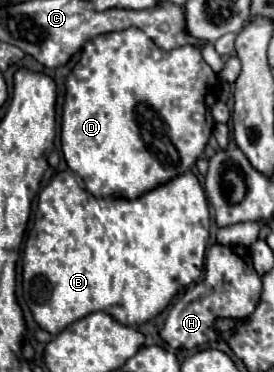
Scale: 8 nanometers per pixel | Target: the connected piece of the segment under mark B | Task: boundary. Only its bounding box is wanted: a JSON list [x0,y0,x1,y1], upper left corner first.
[23,170,209,336]

